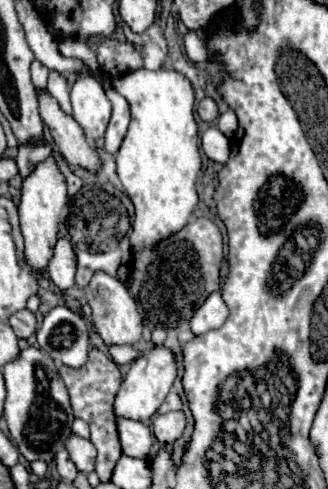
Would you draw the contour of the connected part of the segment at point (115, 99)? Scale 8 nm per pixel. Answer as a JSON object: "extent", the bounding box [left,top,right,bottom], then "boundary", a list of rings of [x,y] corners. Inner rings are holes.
{"extent":[104,88,130,154],"boundary":[[[110,88],[106,94],[108,94],[108,100],[112,102],[112,118],[110,118],[106,136],[104,136],[104,140],[106,140],[104,148],[110,154],[116,154],[118,148],[120,148],[120,142],[126,136],[126,130],[128,130],[130,106],[128,106],[128,102],[114,88]]]}

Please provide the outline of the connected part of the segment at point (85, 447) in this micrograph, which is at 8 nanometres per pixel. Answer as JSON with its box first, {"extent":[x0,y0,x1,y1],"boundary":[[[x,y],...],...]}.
{"extent":[66,432,96,472],"boundary":[[[70,432],[66,440],[66,450],[70,452],[70,460],[76,464],[80,472],[92,472],[94,470],[94,458],[96,458],[96,448],[90,440]]]}

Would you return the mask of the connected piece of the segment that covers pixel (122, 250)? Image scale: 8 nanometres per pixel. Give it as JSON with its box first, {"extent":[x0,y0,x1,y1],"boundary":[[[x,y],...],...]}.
{"extent":[68,184,134,288],"boundary":[[[92,184],[84,186],[76,196],[68,200],[70,216],[68,216],[68,232],[70,242],[76,252],[76,286],[86,288],[92,274],[98,270],[116,276],[126,282],[132,270],[132,250],[128,242],[128,232],[134,216],[134,206],[130,198],[112,184]]]}

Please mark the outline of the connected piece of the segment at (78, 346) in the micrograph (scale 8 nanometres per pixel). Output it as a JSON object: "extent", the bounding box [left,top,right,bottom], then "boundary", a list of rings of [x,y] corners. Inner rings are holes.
{"extent":[36,306,90,368],"boundary":[[[56,306],[52,308],[42,324],[36,330],[36,338],[40,344],[40,350],[44,350],[52,360],[62,362],[64,366],[70,368],[80,368],[86,358],[88,358],[88,350],[90,350],[90,340],[88,340],[88,328],[84,318],[78,312],[72,312],[68,306]]]}

